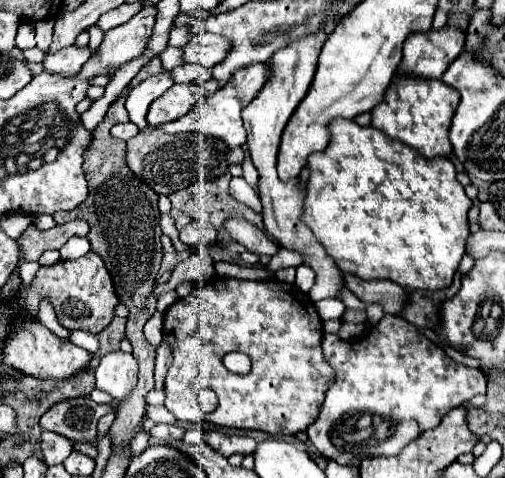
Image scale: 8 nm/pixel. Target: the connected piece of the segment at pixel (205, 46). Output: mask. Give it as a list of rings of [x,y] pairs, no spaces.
[[[202,32],[186,44],[184,58],[186,62],[196,62],[206,68],[216,66],[218,62],[222,62],[222,58],[226,58],[226,38]]]

